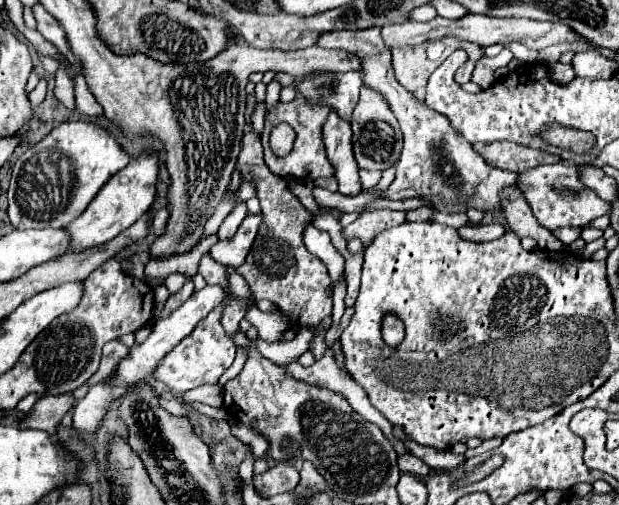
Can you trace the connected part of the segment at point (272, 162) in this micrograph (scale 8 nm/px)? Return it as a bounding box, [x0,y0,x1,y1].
[264,95,334,181]

